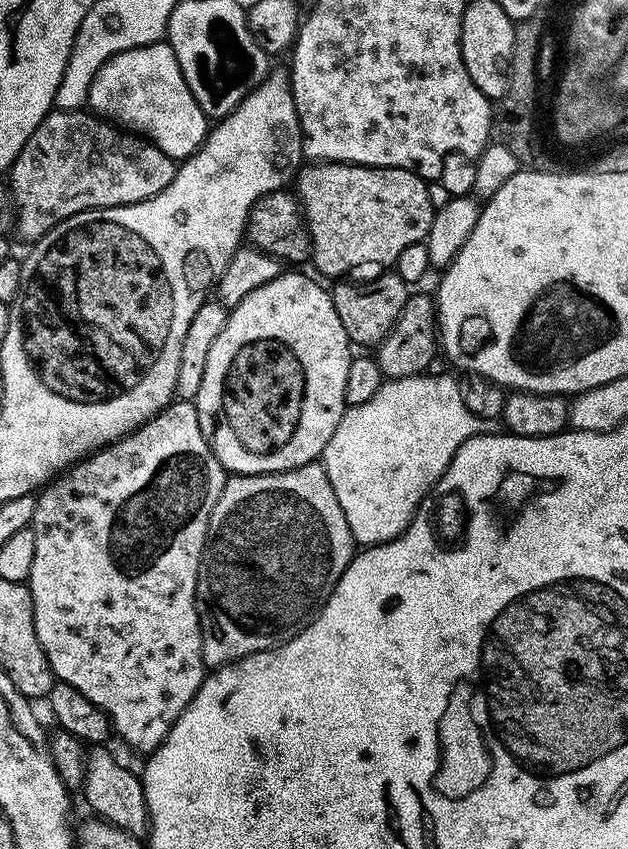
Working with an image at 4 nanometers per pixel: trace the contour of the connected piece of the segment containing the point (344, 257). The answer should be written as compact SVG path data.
M312 162L301 167L294 181L294 195L300 201L304 219L307 221L308 235L312 237L311 263L316 263L316 268L322 275L336 276L332 278L343 277L340 276L343 272L348 272L351 268L364 268L367 264L395 265L398 254L402 254L402 250L406 250L406 246L414 246L428 239L428 231L434 211L434 203L432 204L432 196L428 193L428 188L430 188L429 181L410 170L402 170L401 168L367 168L361 164L330 164L327 162Z

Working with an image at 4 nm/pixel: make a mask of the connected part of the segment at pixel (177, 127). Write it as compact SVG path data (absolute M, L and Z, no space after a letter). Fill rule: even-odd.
M166 42L147 44L141 48L131 48L122 54L110 57L100 67L94 82L88 91L87 107L95 115L127 130L147 138L157 144L170 159L183 162L204 144L210 131L210 118L202 110L186 84L186 78L178 66L178 58L174 50Z

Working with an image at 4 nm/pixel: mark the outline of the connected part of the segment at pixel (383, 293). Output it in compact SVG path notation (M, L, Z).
M384 270L381 276L376 276L373 280L364 280L361 284L340 284L344 282L336 282L333 288L330 288L330 295L332 297L332 301L334 302L334 310L338 310L338 318L342 318L342 330L346 330L346 334L348 335L349 341L353 345L359 346L359 344L372 344L371 346L378 346L382 343L386 337L392 333L392 327L394 326L394 322L398 322L398 314L402 314L402 306L406 306L406 302L408 301L408 297L410 295L410 285L406 282L402 282L402 278L395 270Z

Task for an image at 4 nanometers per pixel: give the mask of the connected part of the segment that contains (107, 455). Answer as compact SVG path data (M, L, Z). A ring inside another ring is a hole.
M177 399L141 424L135 432L105 444L75 466L59 473L36 496L36 509L30 527L34 530L34 566L30 566L27 586L32 591L34 630L46 654L52 675L61 684L74 686L92 704L98 705L111 727L129 744L143 754L151 754L168 737L172 724L186 710L206 675L204 668L204 640L200 637L202 616L198 611L196 579L200 556L208 542L208 519L224 489L226 473L218 458L210 450L208 440L198 426L195 403Z

